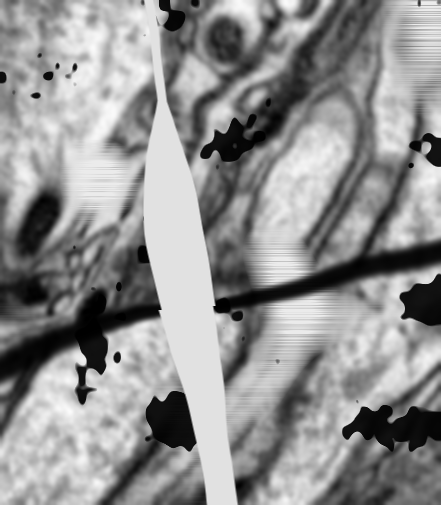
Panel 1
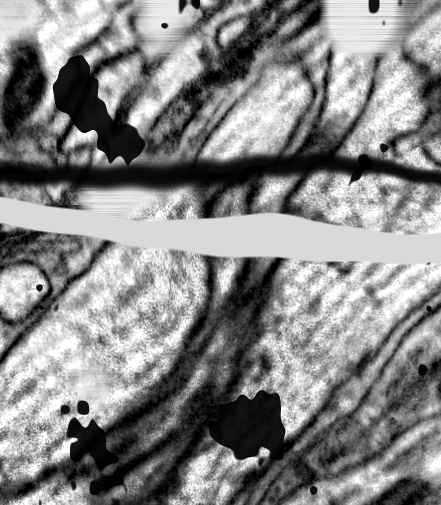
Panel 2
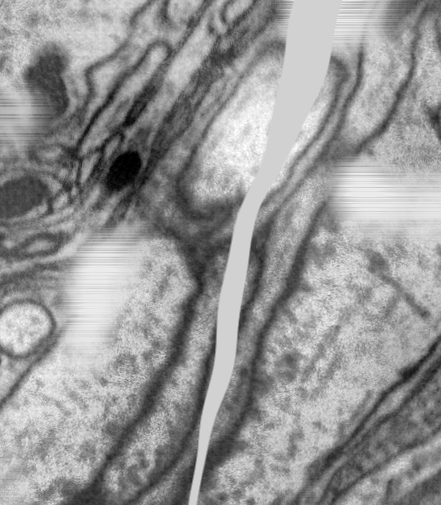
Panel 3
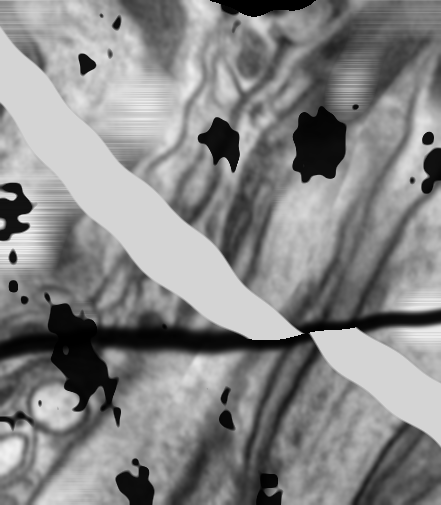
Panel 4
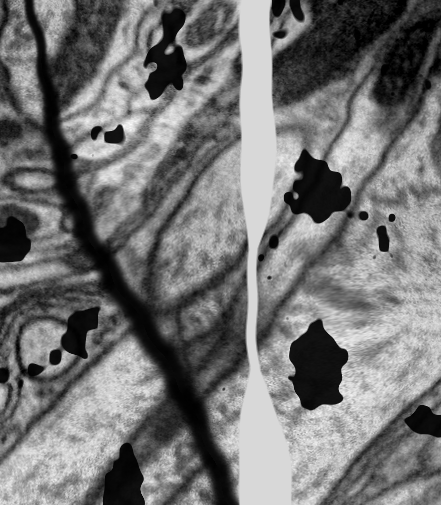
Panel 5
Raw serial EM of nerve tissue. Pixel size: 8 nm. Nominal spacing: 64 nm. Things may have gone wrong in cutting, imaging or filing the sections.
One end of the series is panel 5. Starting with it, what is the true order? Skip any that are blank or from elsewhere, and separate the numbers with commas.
5, 4, 3, 2, 1

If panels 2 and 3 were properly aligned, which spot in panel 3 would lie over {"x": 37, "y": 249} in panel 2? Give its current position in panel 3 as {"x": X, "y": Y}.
{"x": 34, "y": 288}

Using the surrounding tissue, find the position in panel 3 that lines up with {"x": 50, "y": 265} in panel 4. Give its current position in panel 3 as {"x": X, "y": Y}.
{"x": 38, "y": 118}

